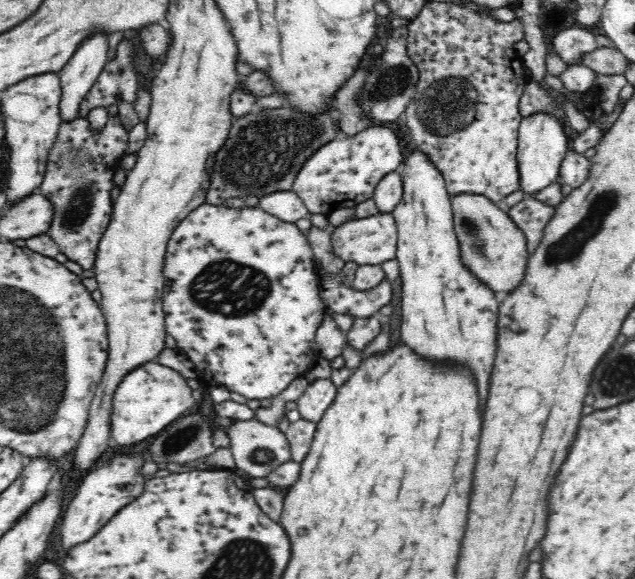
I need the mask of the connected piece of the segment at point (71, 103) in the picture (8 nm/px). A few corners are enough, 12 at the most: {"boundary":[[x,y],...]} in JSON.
{"boundary":[[91,32],[58,71],[61,119],[78,117],[98,81],[109,32]]}

